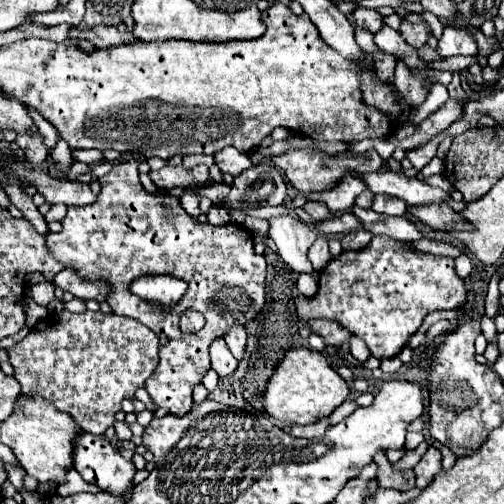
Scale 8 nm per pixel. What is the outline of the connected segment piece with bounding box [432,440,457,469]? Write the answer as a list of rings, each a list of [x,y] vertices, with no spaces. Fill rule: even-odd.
[[[437,440],[433,441],[432,446],[443,453],[443,469],[451,469],[453,463],[455,463],[455,459],[457,459],[457,455],[449,447],[445,447],[445,445],[439,443]]]

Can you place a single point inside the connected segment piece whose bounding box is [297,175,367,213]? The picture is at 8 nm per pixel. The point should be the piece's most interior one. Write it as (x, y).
(343, 195)

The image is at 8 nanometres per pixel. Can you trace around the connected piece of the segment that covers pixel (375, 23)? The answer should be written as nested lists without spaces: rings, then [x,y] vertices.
[[[355,9],[353,17],[355,17],[357,25],[367,29],[369,33],[377,33],[383,27],[383,17],[373,9]]]

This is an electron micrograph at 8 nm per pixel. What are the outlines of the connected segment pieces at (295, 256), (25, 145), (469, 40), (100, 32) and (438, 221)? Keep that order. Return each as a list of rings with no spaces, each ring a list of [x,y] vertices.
[[[275,217],[269,221],[269,237],[275,241],[281,259],[297,273],[309,273],[315,279],[319,271],[313,269],[307,259],[307,249],[317,239],[317,231],[313,225],[299,221],[297,217]]]
[[[41,133],[39,135],[17,135],[17,145],[23,149],[25,153],[23,159],[27,159],[27,163],[39,165],[47,159],[49,149],[45,147]]]
[[[445,29],[443,37],[439,41],[439,55],[475,55],[477,53],[477,41],[469,31],[463,29]]]
[[[93,27],[89,33],[91,41],[95,43],[95,47],[109,47],[109,45],[119,45],[119,43],[131,43],[135,41],[133,33],[119,33],[117,27]]]
[[[429,205],[429,207],[409,207],[407,213],[417,217],[421,223],[429,225],[431,229],[445,229],[445,227],[459,227],[465,229],[465,221],[459,219],[459,215],[447,205]]]

